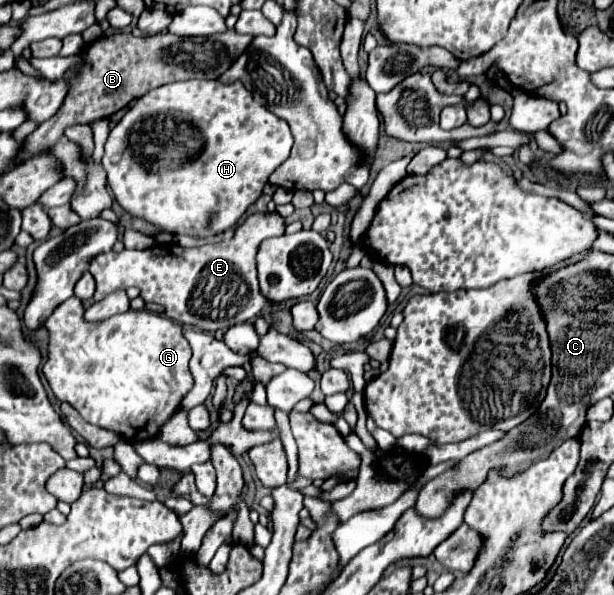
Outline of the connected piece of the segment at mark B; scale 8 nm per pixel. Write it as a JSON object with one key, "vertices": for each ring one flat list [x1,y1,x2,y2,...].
{"vertices":[[119,31,99,37,77,53,83,63,77,69,65,71,69,91,61,109,25,139,21,157,29,157,49,147,51,143,57,143,65,127,75,123,91,123,95,119,107,119,119,109,127,107,133,99,143,97,147,91,159,85,187,79,219,79,247,49,249,43,251,37,239,35,235,31,223,31,209,37,177,37,171,33,161,33,147,39]]}

